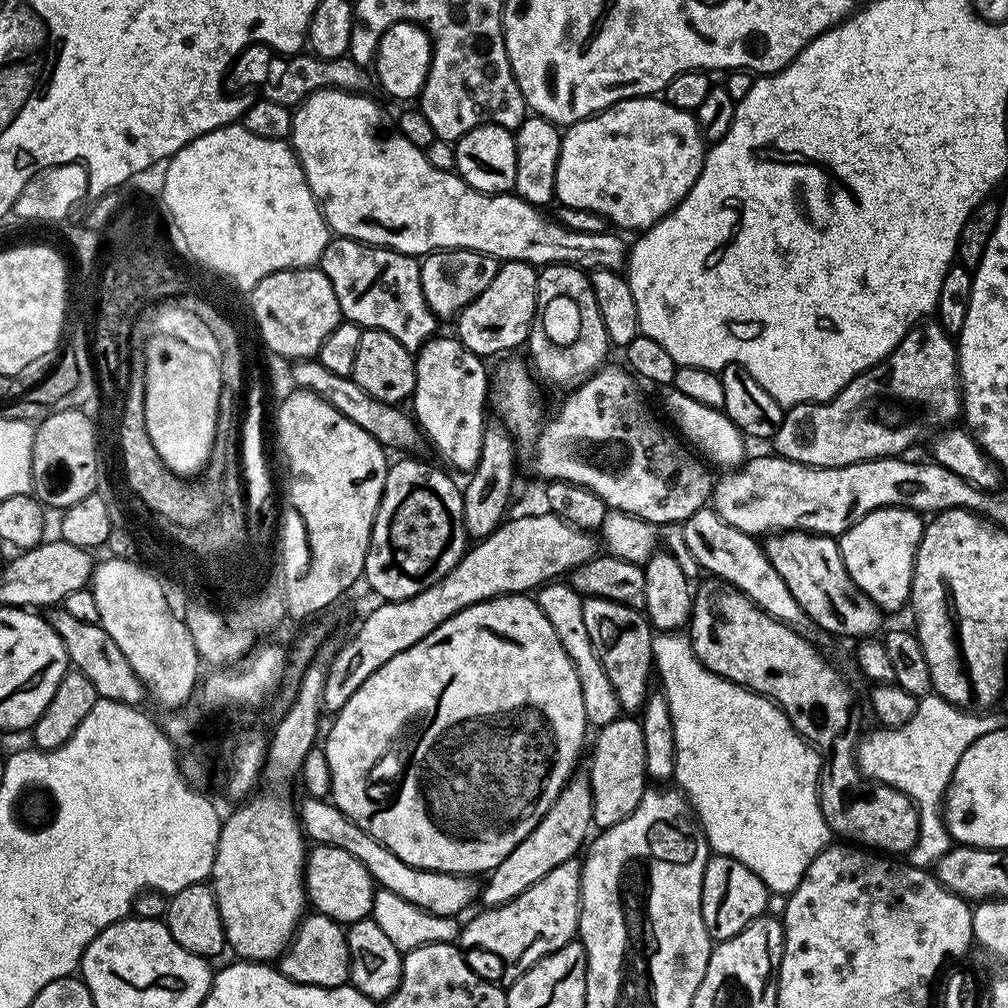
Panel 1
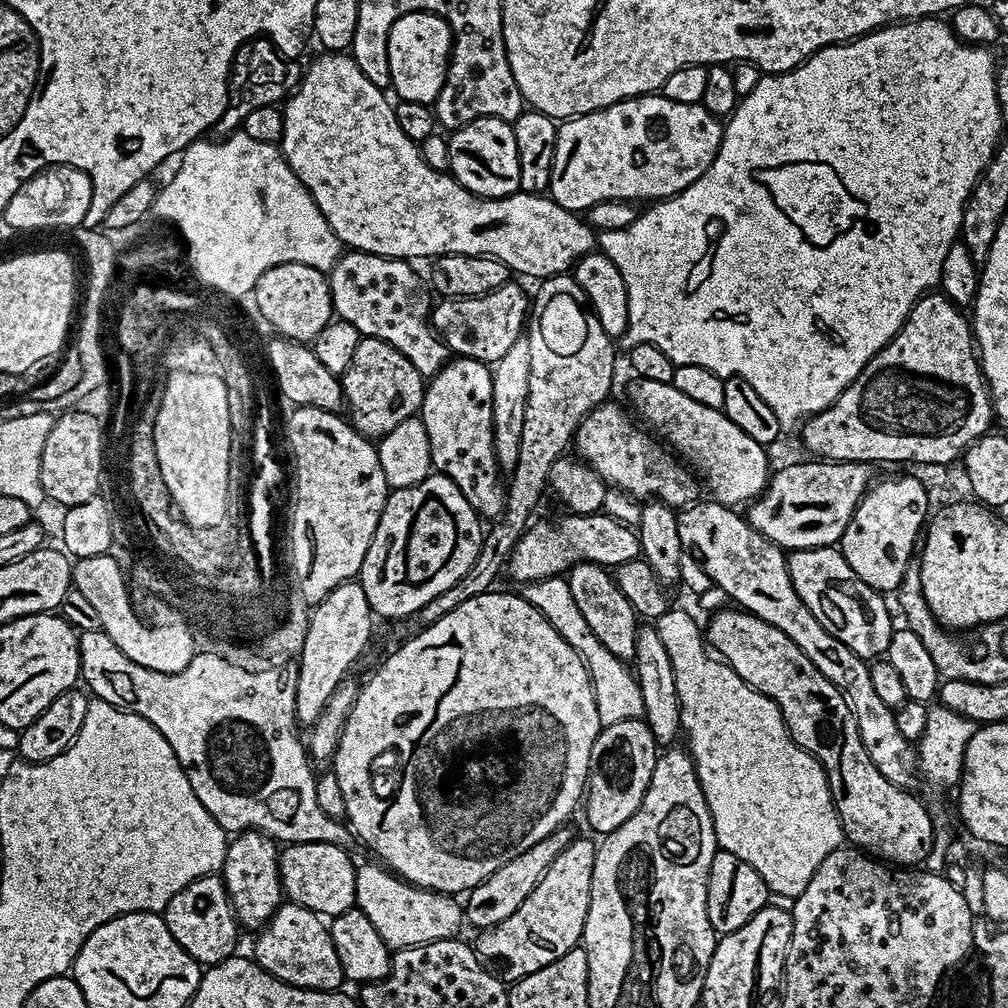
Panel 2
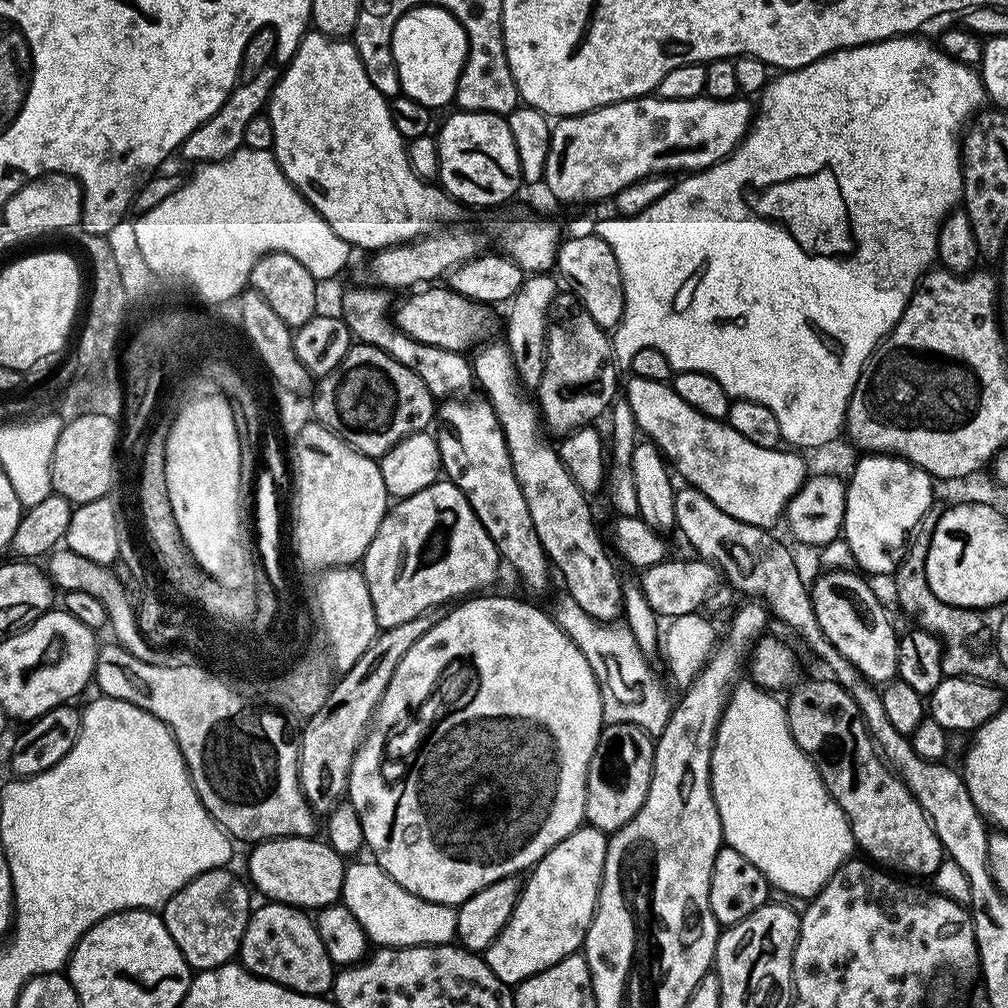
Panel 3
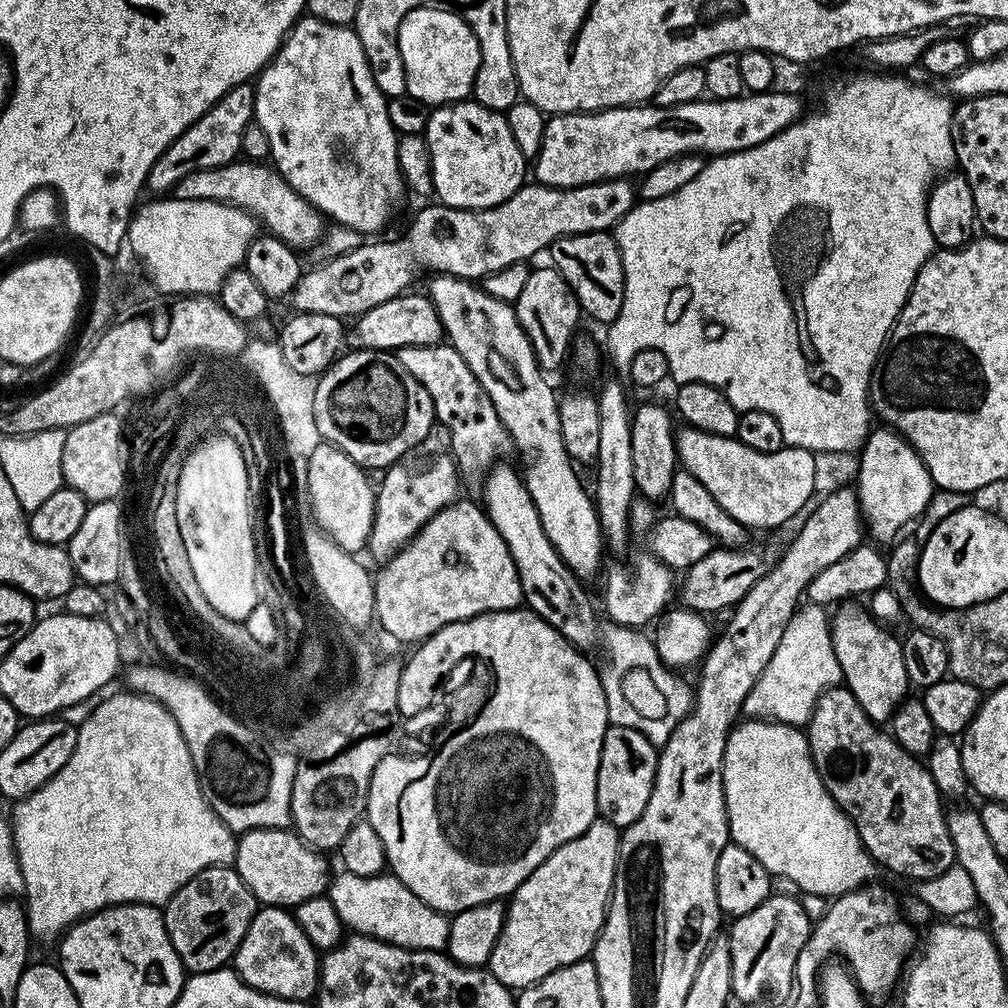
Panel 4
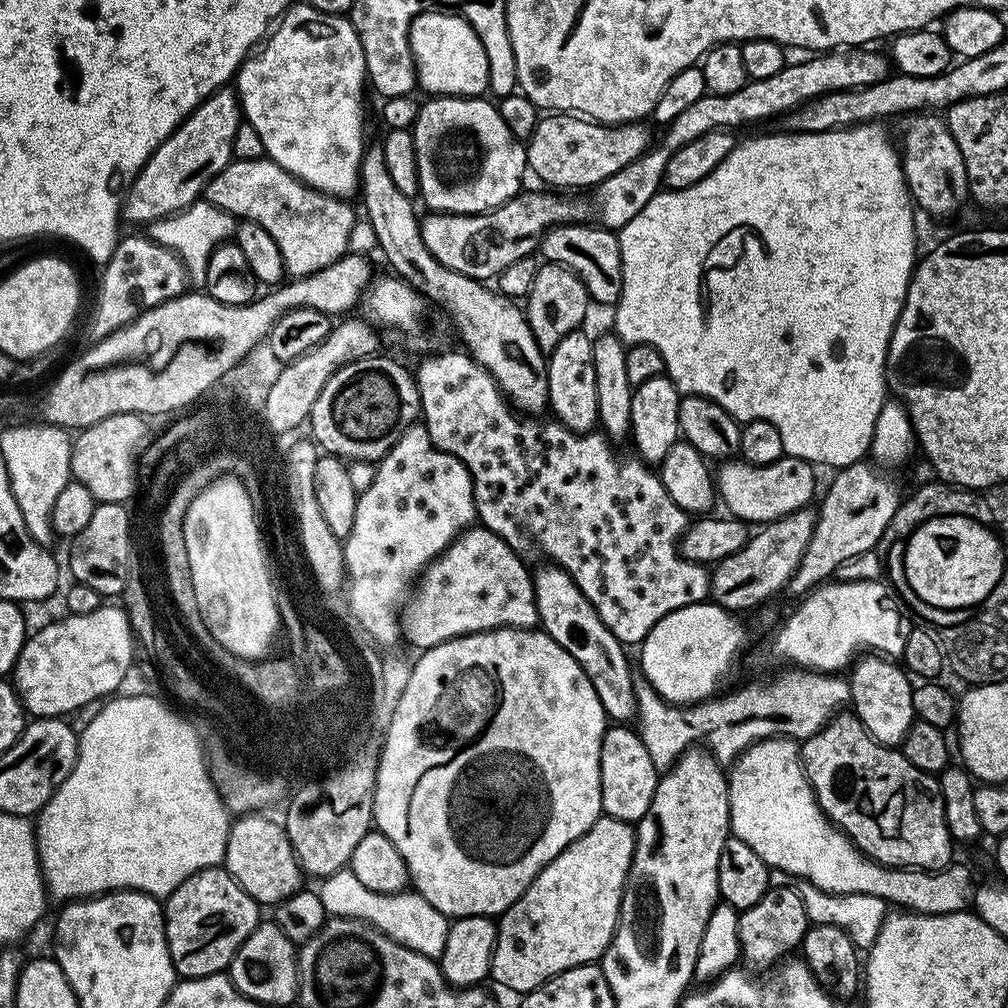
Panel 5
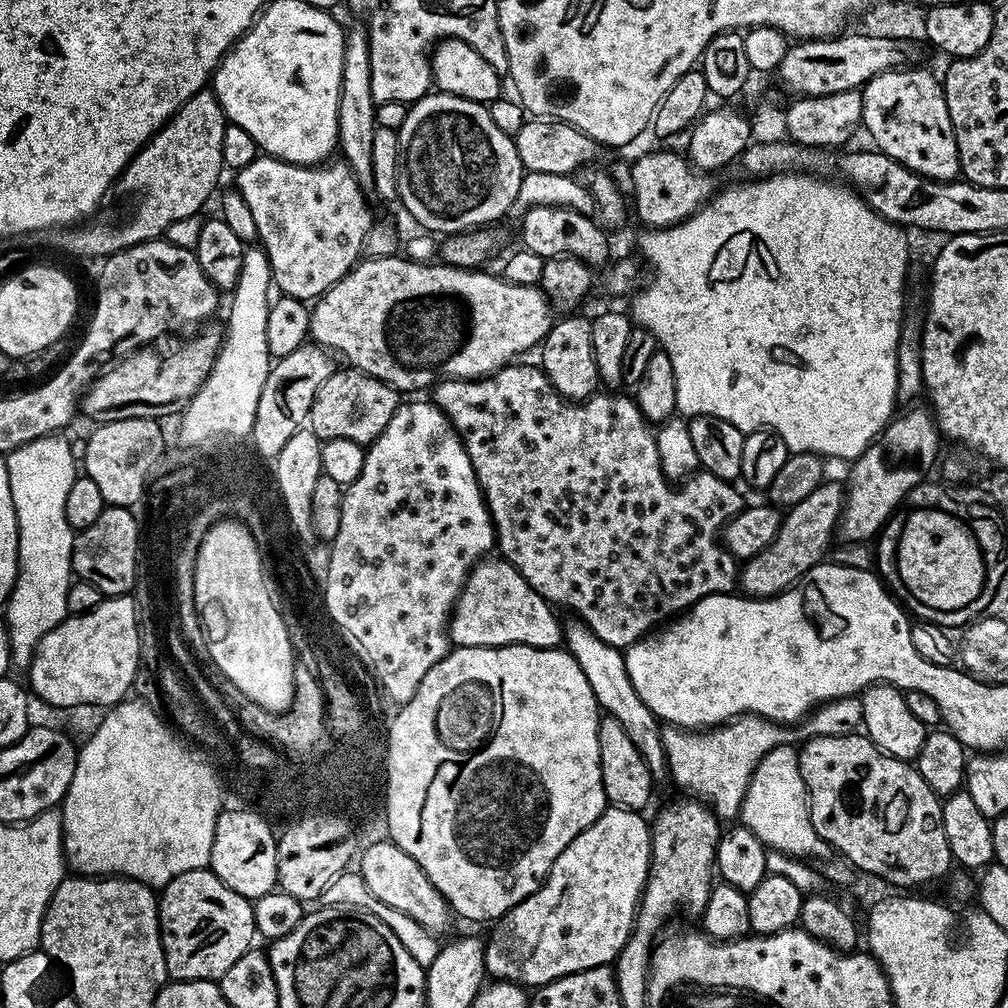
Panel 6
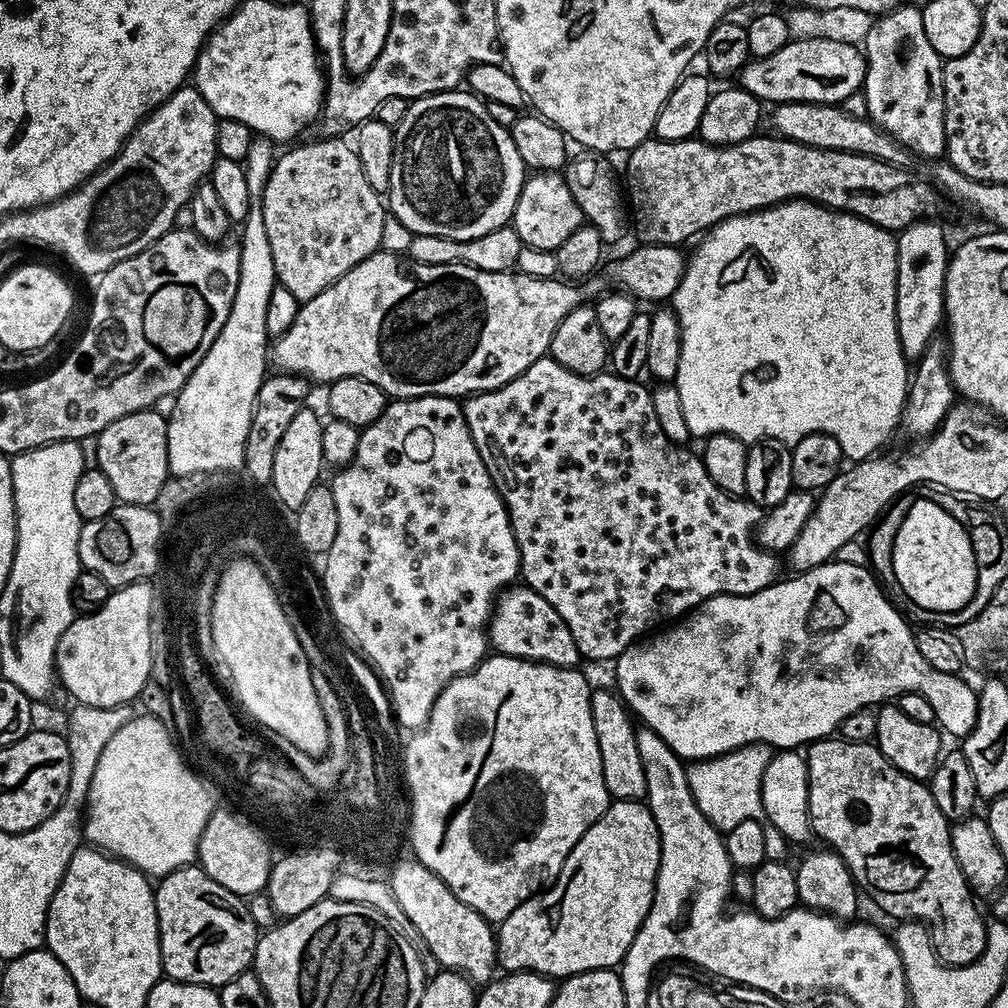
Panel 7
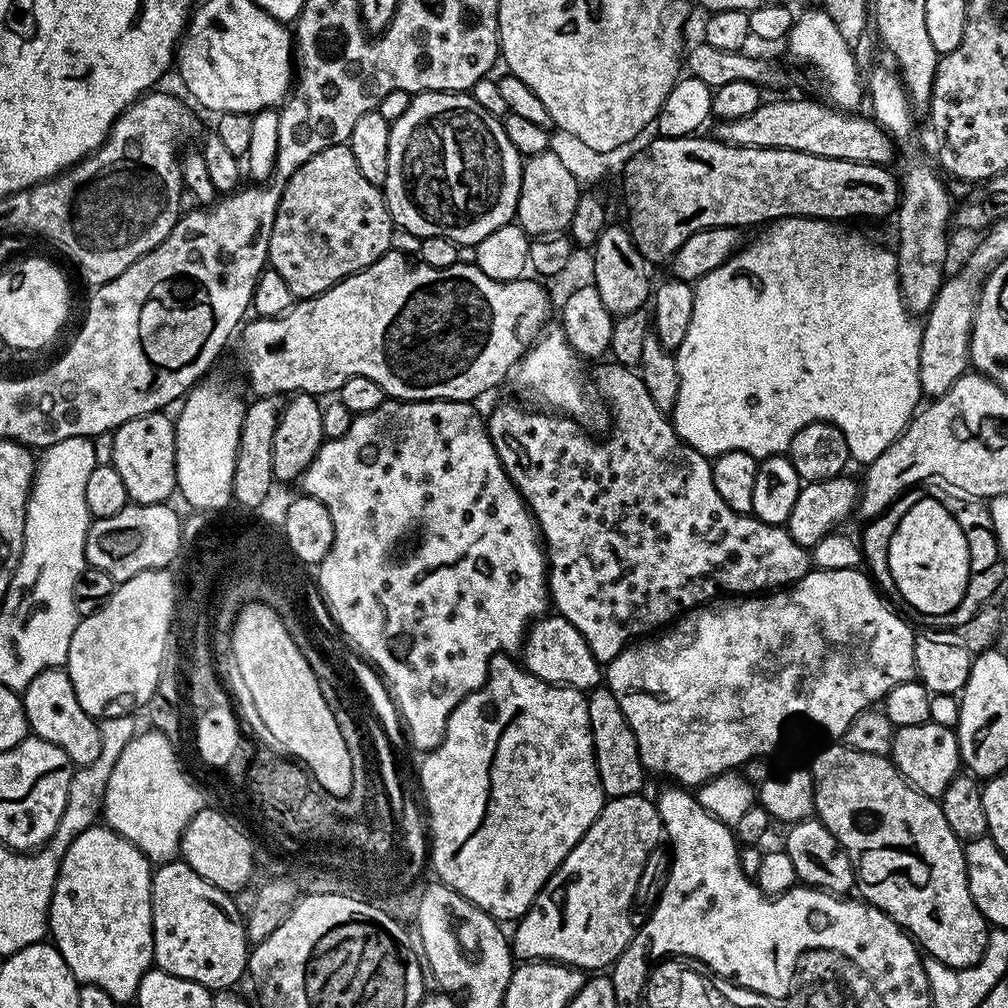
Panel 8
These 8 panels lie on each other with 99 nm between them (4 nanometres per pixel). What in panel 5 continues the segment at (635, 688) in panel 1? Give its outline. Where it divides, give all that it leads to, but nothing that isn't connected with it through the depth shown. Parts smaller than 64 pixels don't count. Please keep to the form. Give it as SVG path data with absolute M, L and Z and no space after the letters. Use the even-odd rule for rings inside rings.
M365 147L364 157L360 163L358 196L359 199L364 199L363 215L370 222L370 226L374 226L376 247L379 255L382 254L388 259L389 266L393 268L389 269L399 279L407 282L415 292L424 293L429 300L450 313L451 319L454 321L455 331L458 336L458 331L460 331L460 336L464 339L465 345L463 344L463 347L467 349L472 359L478 361L494 377L496 384L508 397L513 408L524 414L543 413L540 411L545 411L548 408L546 353L538 346L538 342L530 330L525 309L521 305L519 308L516 305L519 303L513 302L509 297L500 295L499 291L493 290L491 287L488 289L488 286L485 286L481 281L463 276L446 266L442 266L442 262L438 262L438 258L434 258L434 254L430 254L430 250L426 250L426 242L422 242L422 234L420 233L421 217L416 216L415 210L412 209L413 197L402 194L402 190L398 190L398 186L394 186L394 182L390 178L390 170L386 170L383 147Z

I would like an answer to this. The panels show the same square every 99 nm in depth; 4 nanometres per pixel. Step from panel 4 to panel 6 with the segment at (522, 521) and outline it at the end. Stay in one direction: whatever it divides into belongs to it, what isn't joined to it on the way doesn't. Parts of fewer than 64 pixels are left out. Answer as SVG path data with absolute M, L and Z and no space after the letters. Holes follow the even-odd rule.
M579 622L565 623L563 630L563 643L566 645L566 651L576 659L578 666L582 666L582 674L586 674L586 682L590 682L590 690L594 690L597 704L607 715L614 717L619 722L622 730L626 730L630 742L634 742L634 746L638 746L638 754L642 754L653 777L667 777L666 750L662 746L660 737L661 721L656 719L650 706L646 706L642 702L642 698L638 698L638 690L634 690L634 682L630 682L630 674L626 674L624 652L602 642L587 626Z

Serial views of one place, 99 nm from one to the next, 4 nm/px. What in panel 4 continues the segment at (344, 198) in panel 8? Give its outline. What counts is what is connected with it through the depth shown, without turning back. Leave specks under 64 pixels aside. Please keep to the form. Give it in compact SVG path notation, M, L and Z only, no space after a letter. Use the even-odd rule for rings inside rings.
M243 158L237 159L230 164L223 164L217 168L207 168L206 170L194 170L194 174L186 174L182 182L178 182L174 189L175 199L178 200L216 200L219 204L233 204L236 208L241 208L249 216L255 218L261 225L264 224L269 233L277 236L282 242L286 242L290 247L297 250L312 248L321 243L326 231L325 217L314 205L302 194L295 192L281 177L275 167L264 162L253 162Z

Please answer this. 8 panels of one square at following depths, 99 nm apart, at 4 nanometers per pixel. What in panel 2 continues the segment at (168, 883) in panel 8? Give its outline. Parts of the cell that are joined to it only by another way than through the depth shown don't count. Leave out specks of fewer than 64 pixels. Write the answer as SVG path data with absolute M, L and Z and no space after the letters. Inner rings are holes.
M219 875L203 876L178 890L164 907L162 915L170 934L174 934L174 942L202 966L221 964L237 951L236 911L232 909L228 891Z

